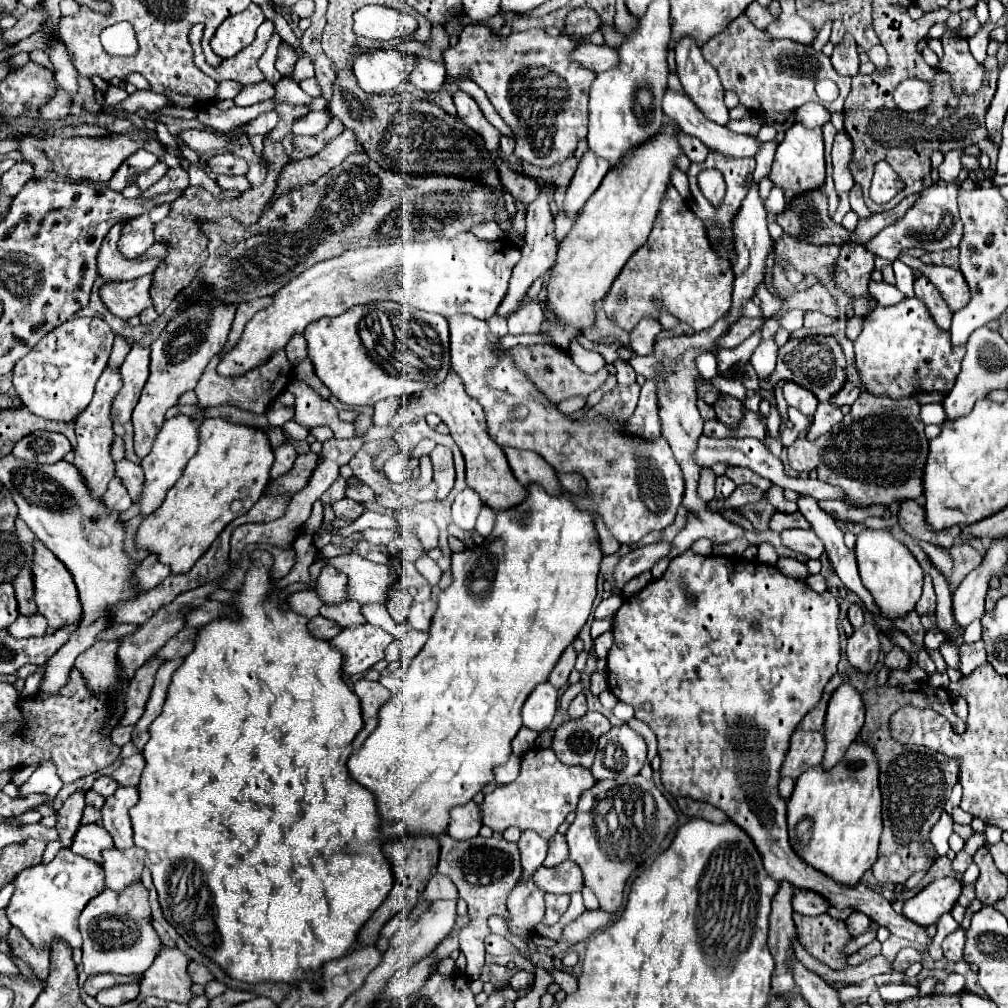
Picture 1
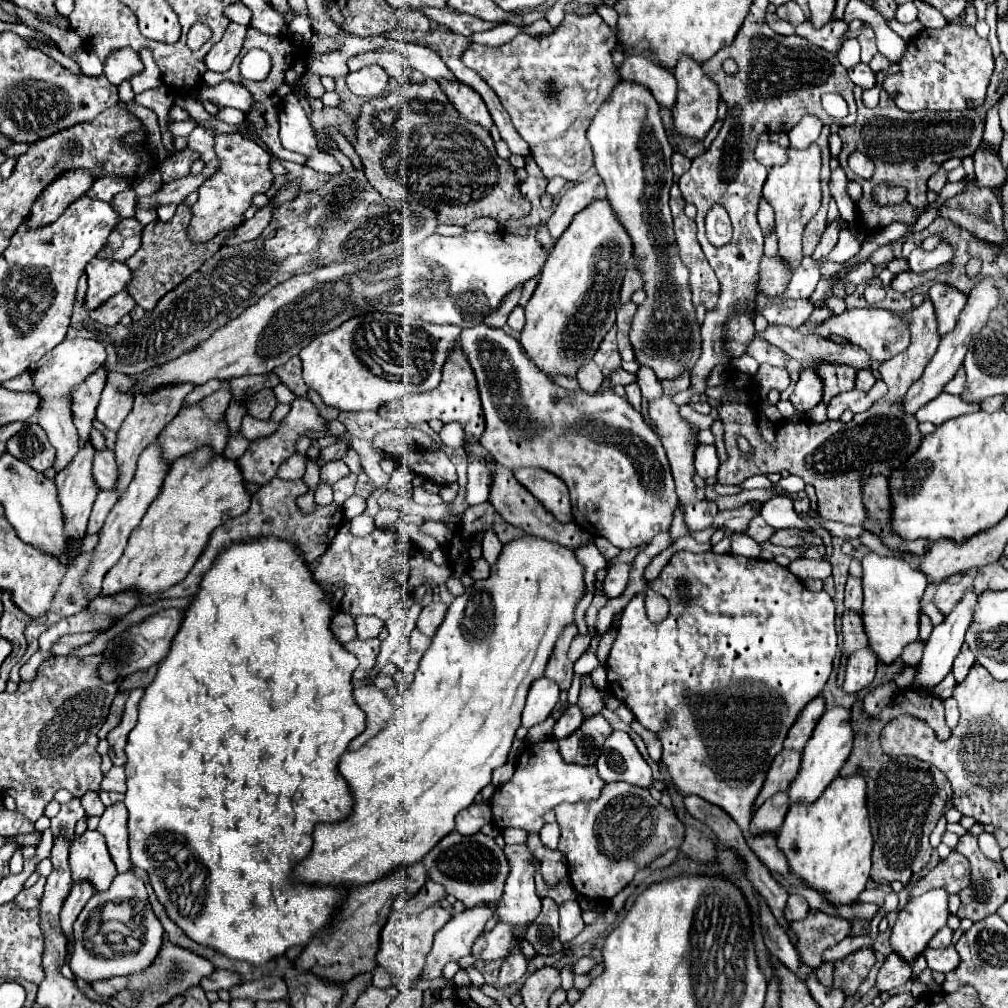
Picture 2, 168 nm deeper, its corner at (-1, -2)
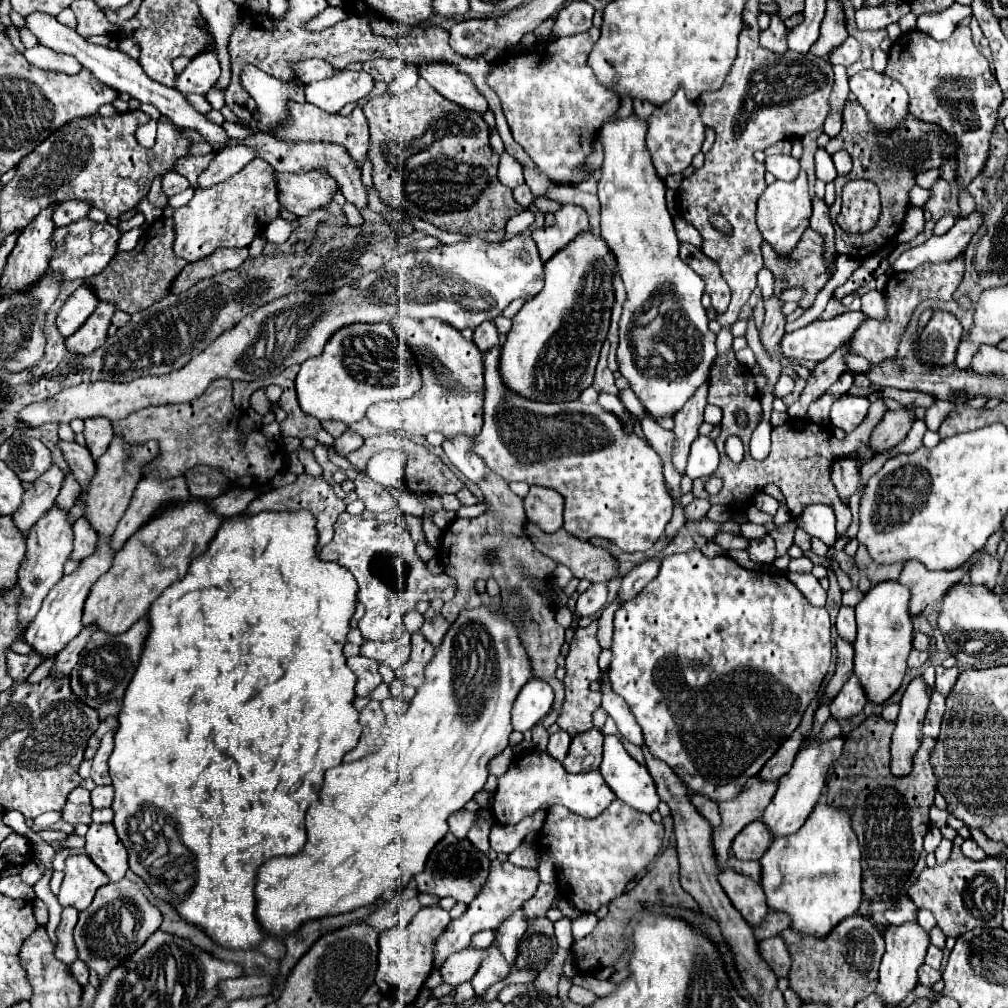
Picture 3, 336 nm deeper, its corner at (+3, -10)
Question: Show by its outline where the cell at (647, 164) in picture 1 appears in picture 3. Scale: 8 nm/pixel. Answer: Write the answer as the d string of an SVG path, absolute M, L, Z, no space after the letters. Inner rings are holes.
M586 232L550 258L544 272L546 284L542 292L532 300L526 300L526 304L512 318L512 328L500 352L500 376L508 390L534 402L570 402L576 400L594 378L598 354L610 326L610 310L614 304L612 276L616 272L616 260L602 238Z

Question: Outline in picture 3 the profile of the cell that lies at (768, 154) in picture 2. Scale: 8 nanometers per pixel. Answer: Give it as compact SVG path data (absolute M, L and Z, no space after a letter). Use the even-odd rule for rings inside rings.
M768 156L766 170L772 172L778 180L792 182L800 172L800 162L792 156Z

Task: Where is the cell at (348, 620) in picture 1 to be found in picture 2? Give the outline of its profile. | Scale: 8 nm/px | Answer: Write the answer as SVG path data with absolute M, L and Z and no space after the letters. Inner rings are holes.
M356 616L354 620L356 620L356 630L358 630L360 640L376 638L384 626L384 622L376 616Z

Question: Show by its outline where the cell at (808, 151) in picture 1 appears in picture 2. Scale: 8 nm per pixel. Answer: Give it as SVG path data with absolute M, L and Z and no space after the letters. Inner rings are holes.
M816 142L804 150L788 148L786 164L774 166L768 172L768 178L764 184L764 196L776 214L776 232L780 242L778 254L790 264L792 270L796 270L802 260L802 232L810 222L810 218L820 208L820 200L822 200L820 168L822 168L822 156L820 156L820 146Z

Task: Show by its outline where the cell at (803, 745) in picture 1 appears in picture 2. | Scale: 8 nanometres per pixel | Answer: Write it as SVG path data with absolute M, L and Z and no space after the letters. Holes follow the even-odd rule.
M782 750L782 754L778 754L778 758L774 758L774 762L768 770L766 786L762 788L758 802L764 802L766 798L774 796L780 790L788 790L788 786L794 782L794 778L800 772L800 764L802 764L802 752Z

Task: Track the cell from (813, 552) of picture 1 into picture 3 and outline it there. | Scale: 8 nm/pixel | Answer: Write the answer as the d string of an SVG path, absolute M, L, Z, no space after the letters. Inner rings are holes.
M764 534L762 538L750 540L748 544L748 556L756 564L772 564L776 558L776 546L770 534Z

